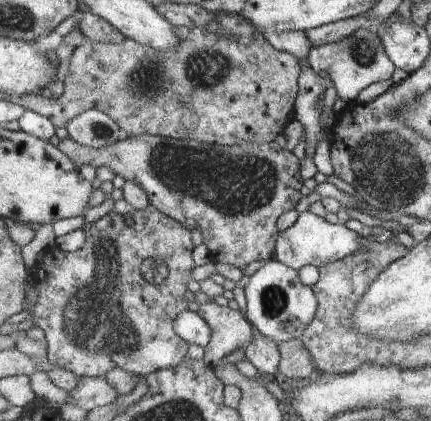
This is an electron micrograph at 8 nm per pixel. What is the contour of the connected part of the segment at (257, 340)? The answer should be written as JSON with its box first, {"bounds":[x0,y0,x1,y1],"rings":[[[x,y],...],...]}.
{"bounds":[245,332,281,376],"rings":[[[257,332],[253,342],[245,350],[247,359],[264,376],[273,376],[277,371],[280,371],[281,348],[275,340]]]}

